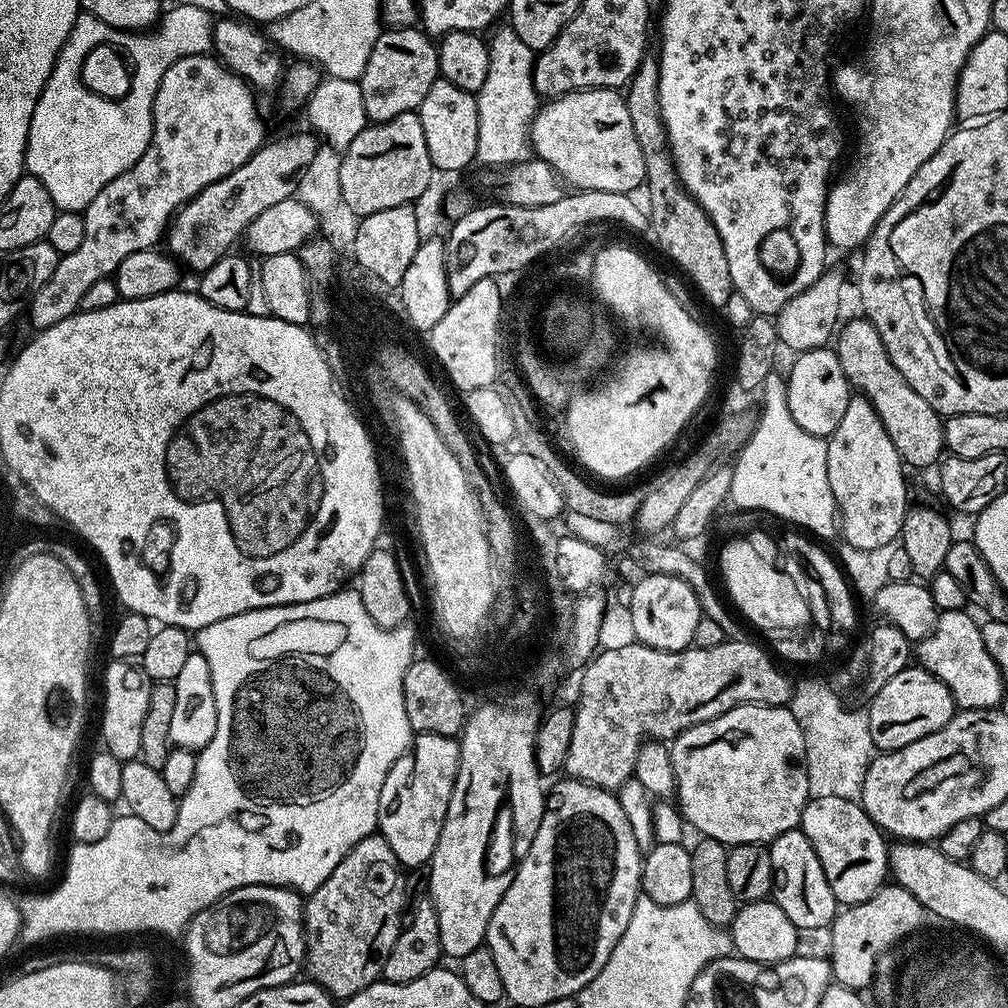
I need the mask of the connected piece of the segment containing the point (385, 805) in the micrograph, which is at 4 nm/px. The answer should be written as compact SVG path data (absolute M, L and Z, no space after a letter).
M421 732L413 739L410 751L402 760L402 768L408 771L408 776L393 774L386 778L378 798L376 823L379 835L386 838L390 850L394 850L398 862L405 869L423 869L431 861L442 834L459 765L459 739Z

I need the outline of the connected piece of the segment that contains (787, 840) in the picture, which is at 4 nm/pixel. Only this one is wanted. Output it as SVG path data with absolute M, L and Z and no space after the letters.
M794 827L786 830L786 834L778 834L778 838L767 845L767 850L774 870L771 899L782 910L782 914L794 922L797 930L827 929L836 918L838 905L834 890L830 890L830 882L826 882L822 862L818 862L818 854L814 854L810 846L810 838L806 838L799 827Z

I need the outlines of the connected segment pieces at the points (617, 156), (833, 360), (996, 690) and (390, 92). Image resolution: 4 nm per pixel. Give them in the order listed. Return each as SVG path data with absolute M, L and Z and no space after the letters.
M586 88L583 92L571 92L549 99L532 120L530 148L556 171L565 185L581 192L606 190L632 194L646 180L642 146L638 146L638 138L634 138L627 99L615 88Z
M828 346L799 353L793 360L796 361L792 369L786 372L790 414L794 422L802 426L802 430L827 438L836 429L838 422L842 422L842 414L846 414L850 399L850 385L842 370L842 362L838 362L835 351Z
M964 610L940 612L936 629L915 645L914 656L919 667L937 676L948 687L950 694L956 699L957 709L996 708L1004 696L1006 682L994 658L990 658L986 642L982 642L980 624L972 621L966 613Z
M419 27L389 28L374 43L365 72L360 76L362 102L366 102L369 121L381 124L398 114L416 112L430 86L440 76L440 63L433 37Z

